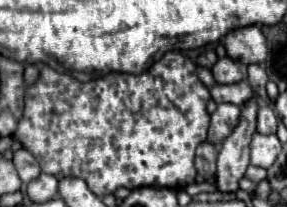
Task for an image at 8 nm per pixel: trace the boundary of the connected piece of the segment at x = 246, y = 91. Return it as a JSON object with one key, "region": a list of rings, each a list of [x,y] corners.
{"region":[[[247,81],[233,83],[233,85],[213,85],[213,89],[211,89],[211,97],[217,105],[219,103],[233,103],[237,107],[243,107],[243,103],[249,101],[253,95],[255,93]]]}

